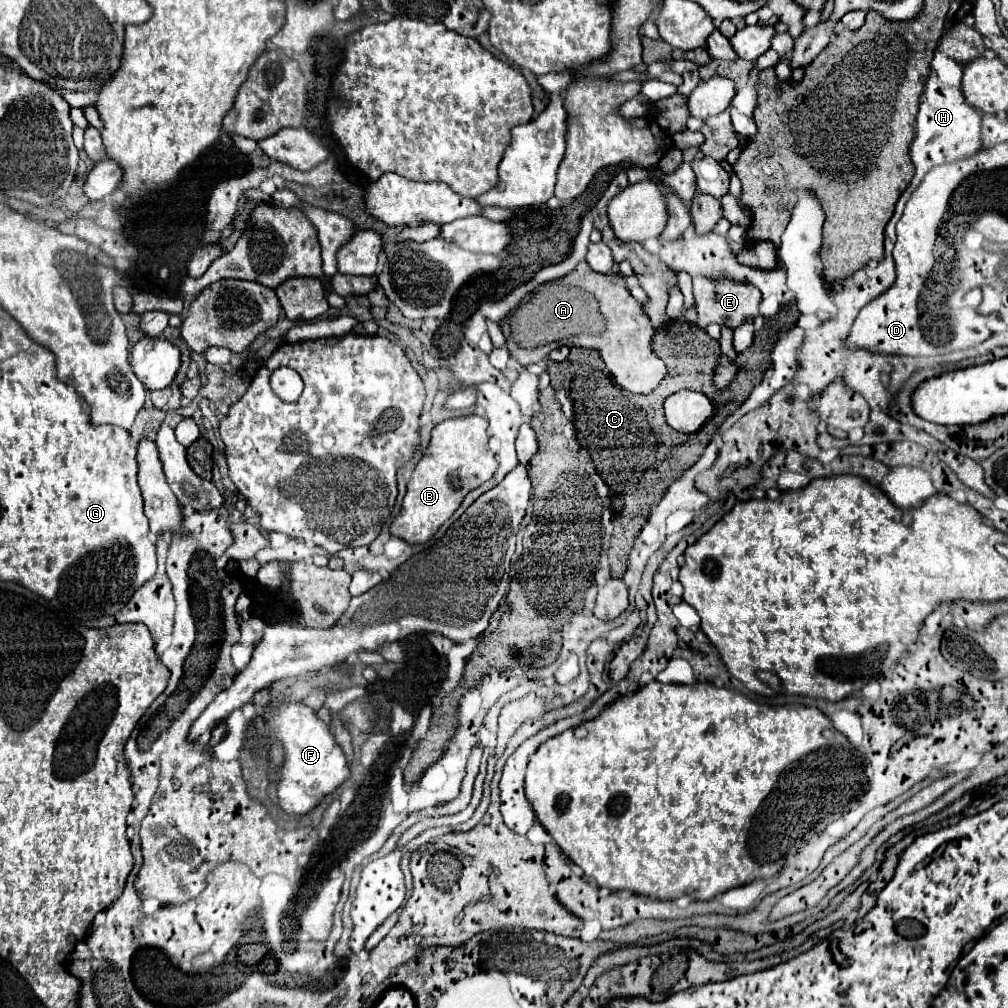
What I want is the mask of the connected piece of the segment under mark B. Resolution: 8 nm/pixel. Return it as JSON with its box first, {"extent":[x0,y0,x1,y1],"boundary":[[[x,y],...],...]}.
{"extent":[390,414,498,544],"boundary":[[[472,414],[444,420],[432,430],[428,450],[416,464],[408,482],[402,510],[390,526],[392,536],[398,536],[408,544],[430,540],[438,528],[460,508],[464,496],[494,476],[498,462],[494,458],[494,452],[488,448],[486,428],[488,420],[484,416]]]}

